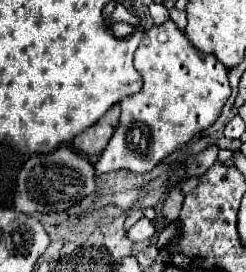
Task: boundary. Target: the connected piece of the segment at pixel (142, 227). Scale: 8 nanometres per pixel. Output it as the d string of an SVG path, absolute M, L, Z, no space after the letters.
M142 217L130 231L128 231L128 237L134 241L134 243L150 243L154 239L156 231L154 231L154 223L146 217Z

